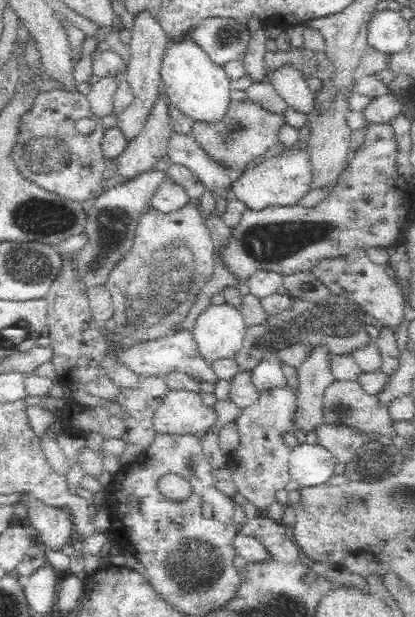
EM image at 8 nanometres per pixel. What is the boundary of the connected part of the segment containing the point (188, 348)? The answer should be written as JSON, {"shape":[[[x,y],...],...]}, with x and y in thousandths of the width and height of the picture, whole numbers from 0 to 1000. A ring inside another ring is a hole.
{"shape":[[[246,525],[239,530],[253,548],[258,572],[328,606],[398,609],[414,601],[429,601],[443,603],[458,614],[467,613],[477,622],[482,619],[520,622],[528,616],[516,598],[484,579],[475,558],[453,535],[448,538],[412,538],[378,549],[299,561],[280,559],[270,549],[260,549],[255,530]]]}

